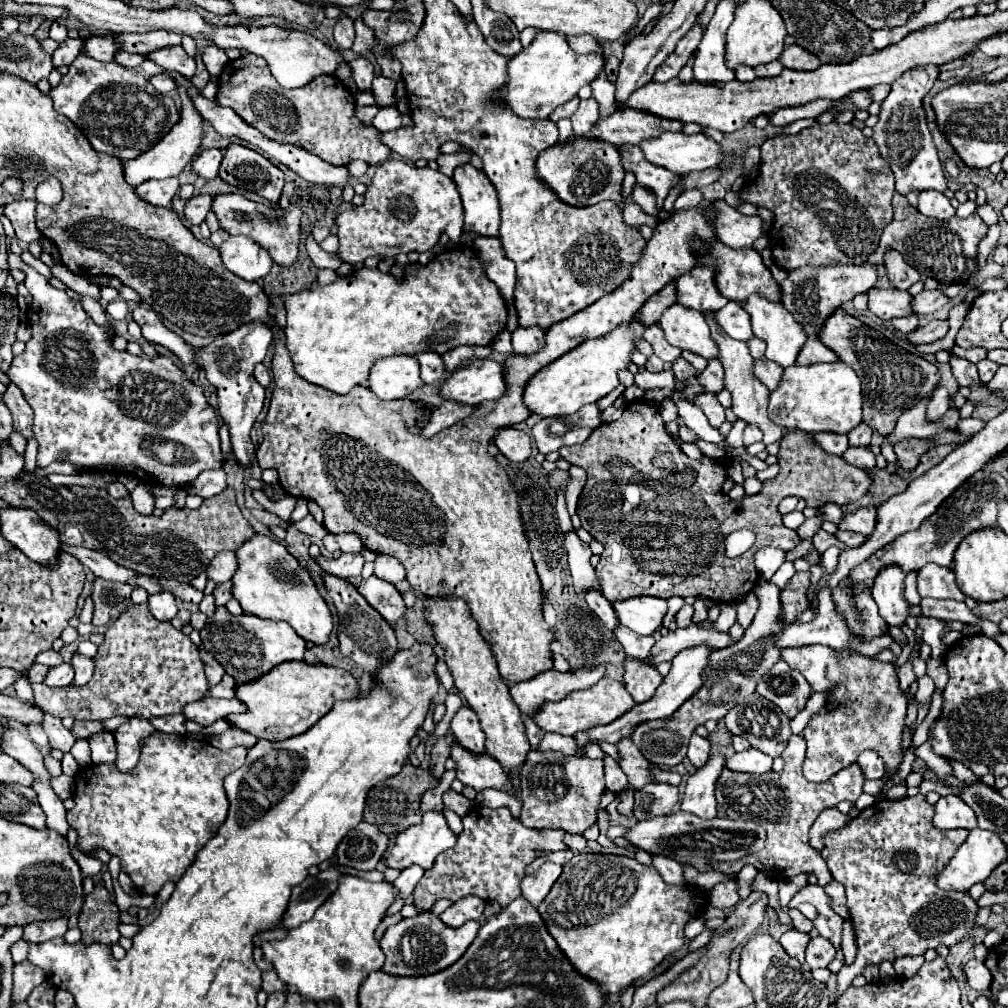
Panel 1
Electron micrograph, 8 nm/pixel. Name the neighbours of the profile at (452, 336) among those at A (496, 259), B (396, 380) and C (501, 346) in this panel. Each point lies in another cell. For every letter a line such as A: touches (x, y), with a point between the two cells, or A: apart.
A: touches (490, 279)
B: touches (385, 357)
C: touches (497, 335)

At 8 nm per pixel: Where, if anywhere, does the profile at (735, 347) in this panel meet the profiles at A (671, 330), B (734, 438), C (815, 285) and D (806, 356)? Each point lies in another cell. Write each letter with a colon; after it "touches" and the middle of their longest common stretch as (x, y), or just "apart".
A: touches (711, 337)
B: touches (743, 420)
C: apart
D: apart

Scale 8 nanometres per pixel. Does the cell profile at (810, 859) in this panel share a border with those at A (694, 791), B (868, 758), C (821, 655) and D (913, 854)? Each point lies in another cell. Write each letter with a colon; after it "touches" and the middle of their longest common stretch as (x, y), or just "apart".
A: touches (715, 792)
B: touches (860, 771)
C: touches (804, 761)
D: touches (821, 856)

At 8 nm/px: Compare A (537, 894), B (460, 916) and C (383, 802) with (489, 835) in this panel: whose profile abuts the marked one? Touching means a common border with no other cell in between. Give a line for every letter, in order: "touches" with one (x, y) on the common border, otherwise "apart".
A: touches (520, 886)
B: touches (471, 895)
C: apart

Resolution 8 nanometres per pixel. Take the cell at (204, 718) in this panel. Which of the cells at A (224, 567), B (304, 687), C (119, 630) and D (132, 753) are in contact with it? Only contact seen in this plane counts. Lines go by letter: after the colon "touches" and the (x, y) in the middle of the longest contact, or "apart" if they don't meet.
A: apart
B: touches (237, 713)
C: touches (193, 701)
D: apart

